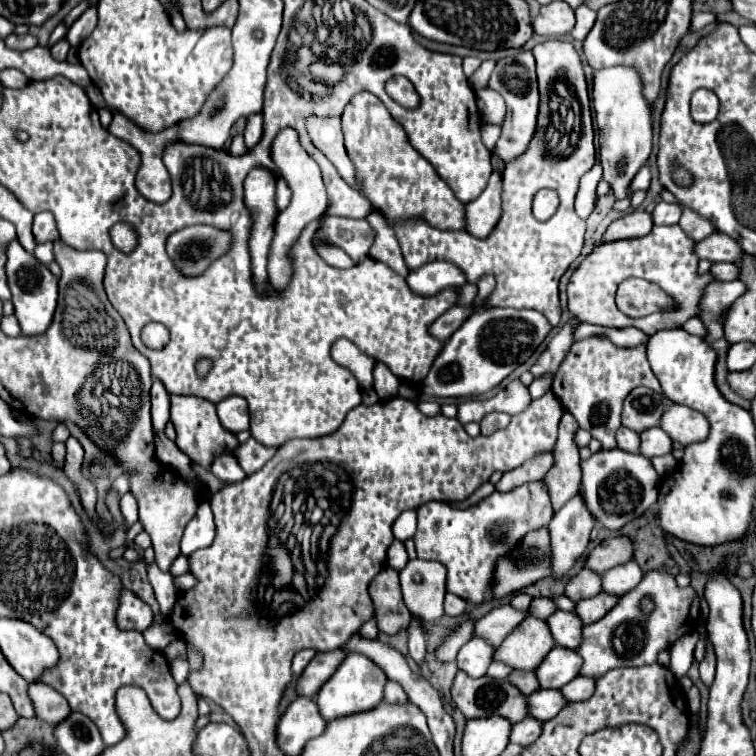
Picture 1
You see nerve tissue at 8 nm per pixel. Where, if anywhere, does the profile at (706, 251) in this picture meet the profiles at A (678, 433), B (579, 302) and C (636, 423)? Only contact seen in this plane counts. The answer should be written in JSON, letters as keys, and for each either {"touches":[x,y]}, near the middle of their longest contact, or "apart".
{"A":"apart","B":{"touches":[693,251]},"C":"apart"}

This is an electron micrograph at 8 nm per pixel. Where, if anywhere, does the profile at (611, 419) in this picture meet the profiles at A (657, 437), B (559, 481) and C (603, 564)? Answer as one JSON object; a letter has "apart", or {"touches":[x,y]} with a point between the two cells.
{"A":"apart","B":{"touches":[574,417]},"C":"apart"}

